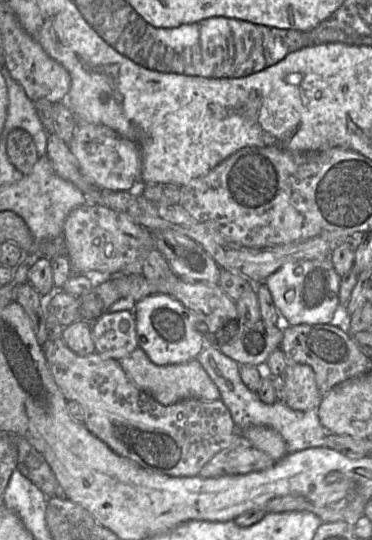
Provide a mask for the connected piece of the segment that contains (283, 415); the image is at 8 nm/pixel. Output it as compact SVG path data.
M205 344L205 347L201 351L201 353L196 357L196 359L199 361L199 363L202 365L202 367L207 372L209 377L218 387L221 395L220 400L229 409L232 419L237 428L237 432L239 434L242 434L242 432L250 426L254 426L254 425L268 426L276 430L282 436L282 438L285 441L286 449L288 453L294 453L313 447L323 447L328 432L321 424L318 415L318 409L313 409L308 411L298 411L288 407L284 403L284 401L276 400L273 404L266 404L262 402L259 398L258 393L251 391L243 383L240 376L241 365L235 360L223 354L220 351L219 347L215 346L214 344Z

